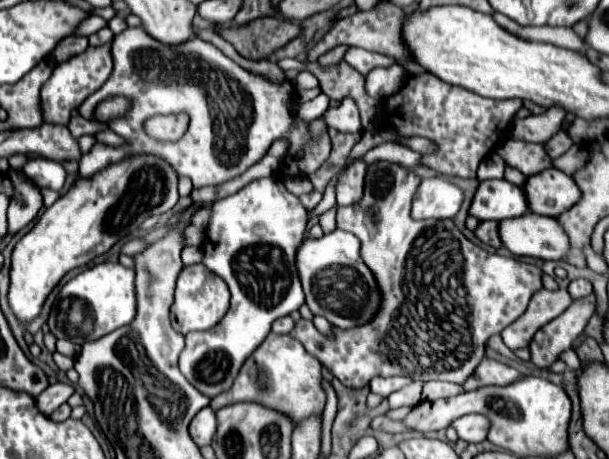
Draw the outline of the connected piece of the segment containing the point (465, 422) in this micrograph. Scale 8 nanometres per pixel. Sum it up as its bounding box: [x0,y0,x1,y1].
[452,415,490,443]

